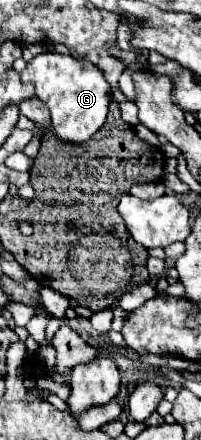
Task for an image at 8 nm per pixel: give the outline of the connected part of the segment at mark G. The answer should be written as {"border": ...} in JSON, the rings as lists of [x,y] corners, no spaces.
{"border":[[[42,52],[20,72],[20,80],[36,86],[36,98],[48,106],[52,128],[62,142],[84,144],[104,126],[110,104],[110,84],[90,62],[62,56],[58,52]]]}

